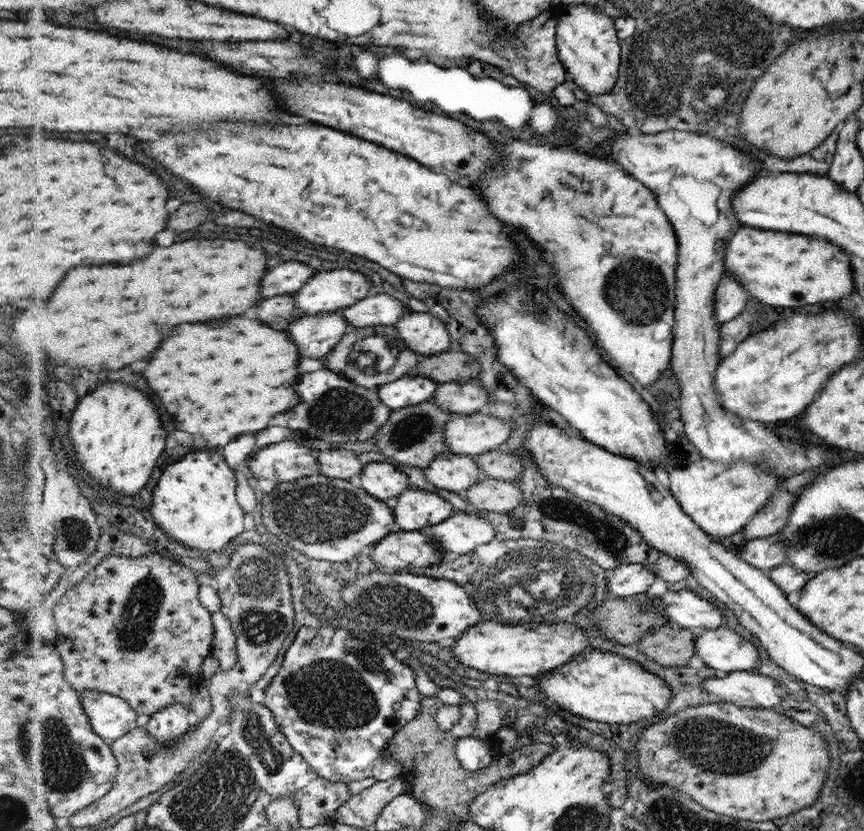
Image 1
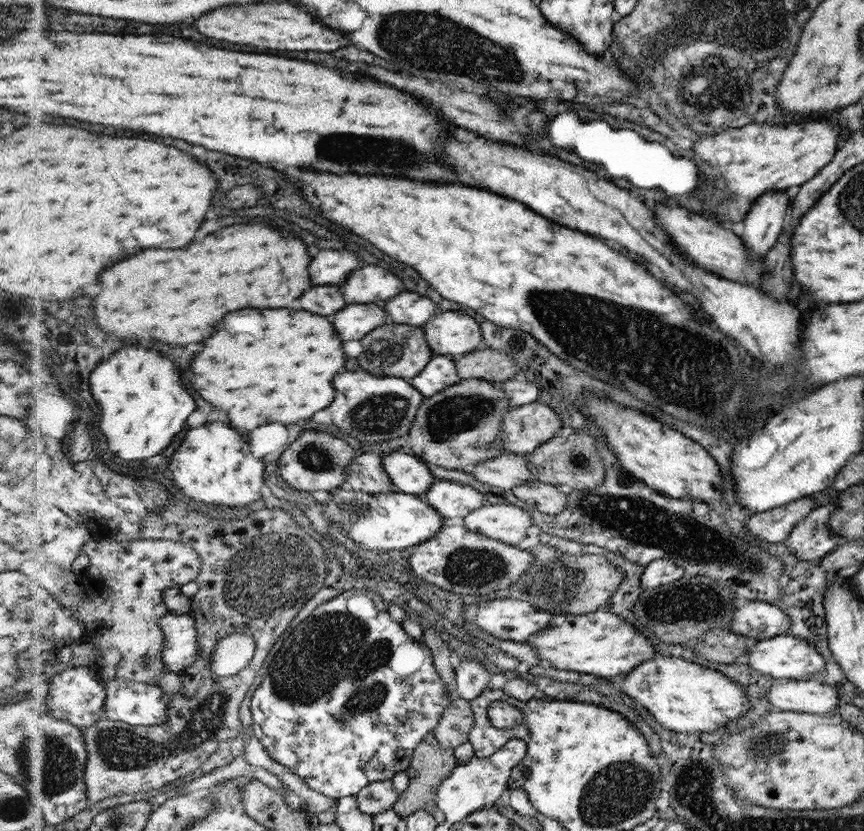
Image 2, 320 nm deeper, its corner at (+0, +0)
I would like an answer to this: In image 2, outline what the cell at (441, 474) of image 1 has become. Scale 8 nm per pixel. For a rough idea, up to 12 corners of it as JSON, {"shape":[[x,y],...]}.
{"shape":[[506,452],[476,465],[484,484],[512,490],[533,480],[527,456]]}

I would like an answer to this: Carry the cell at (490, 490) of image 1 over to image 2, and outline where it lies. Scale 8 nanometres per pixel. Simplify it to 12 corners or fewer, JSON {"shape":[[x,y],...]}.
{"shape":[[535,480],[512,494],[540,512],[560,515],[568,495]]}

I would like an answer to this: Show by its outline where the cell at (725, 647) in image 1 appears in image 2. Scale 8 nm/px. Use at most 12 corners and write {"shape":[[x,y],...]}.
{"shape":[[794,635],[753,640],[749,666],[770,680],[814,678],[826,660]]}

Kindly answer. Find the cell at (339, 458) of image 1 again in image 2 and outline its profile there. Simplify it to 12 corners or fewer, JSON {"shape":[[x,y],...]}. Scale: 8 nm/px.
{"shape":[[358,454],[344,471],[342,484],[370,495],[395,491],[381,462]]}

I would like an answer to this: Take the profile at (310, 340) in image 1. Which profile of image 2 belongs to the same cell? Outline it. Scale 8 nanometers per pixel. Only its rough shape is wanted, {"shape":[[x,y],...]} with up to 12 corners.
{"shape":[[381,303],[347,304],[332,316],[346,340],[387,323]]}

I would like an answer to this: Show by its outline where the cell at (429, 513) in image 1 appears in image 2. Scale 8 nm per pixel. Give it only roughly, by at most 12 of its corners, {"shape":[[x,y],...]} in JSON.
{"shape":[[436,480],[422,498],[446,522],[487,504],[472,486]]}

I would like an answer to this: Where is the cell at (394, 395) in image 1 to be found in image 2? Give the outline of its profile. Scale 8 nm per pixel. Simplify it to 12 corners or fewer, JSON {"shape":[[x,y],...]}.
{"shape":[[434,354],[412,382],[428,398],[461,380],[454,358]]}

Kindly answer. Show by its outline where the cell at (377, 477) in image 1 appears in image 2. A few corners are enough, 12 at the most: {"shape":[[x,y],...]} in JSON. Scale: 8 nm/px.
{"shape":[[392,450],[381,462],[395,490],[423,496],[436,482],[430,464]]}

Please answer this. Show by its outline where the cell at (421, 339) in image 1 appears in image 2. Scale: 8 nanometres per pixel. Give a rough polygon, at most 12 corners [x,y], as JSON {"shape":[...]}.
{"shape":[[439,311],[422,327],[438,355],[458,358],[480,348],[479,323]]}

